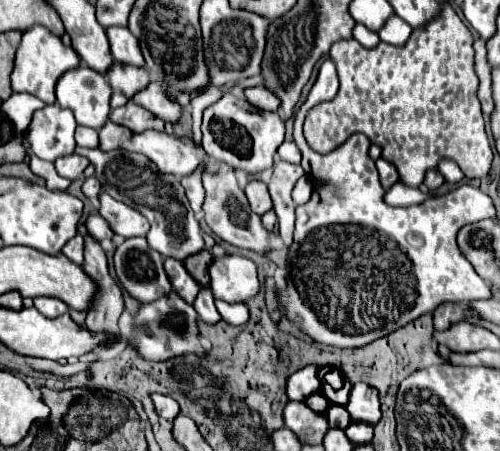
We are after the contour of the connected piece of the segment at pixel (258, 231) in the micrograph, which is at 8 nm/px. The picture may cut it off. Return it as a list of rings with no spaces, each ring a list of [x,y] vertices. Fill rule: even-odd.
[[[222,166],[218,172],[204,172],[202,182],[206,188],[206,200],[204,200],[206,224],[212,228],[212,232],[216,232],[222,240],[226,240],[238,248],[248,248],[258,254],[268,254],[272,232],[266,230],[260,216],[250,210],[246,194],[236,182],[234,170],[230,170],[228,166]]]

